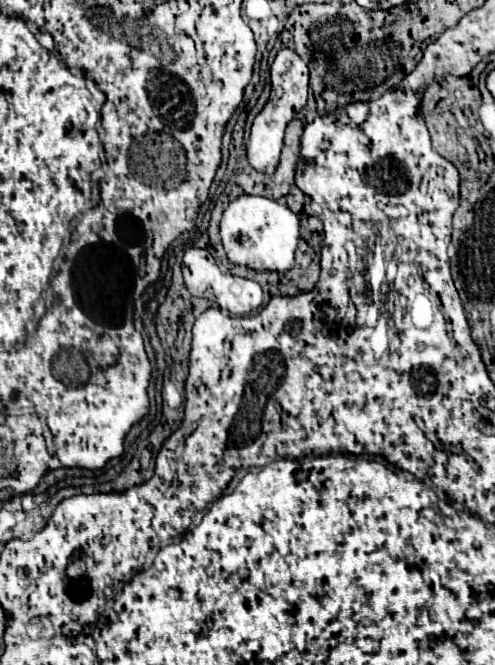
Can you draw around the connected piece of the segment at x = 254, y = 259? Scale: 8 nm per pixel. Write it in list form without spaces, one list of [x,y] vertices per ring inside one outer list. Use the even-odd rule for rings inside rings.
[[[240,195],[234,199],[222,215],[222,247],[228,255],[228,261],[234,265],[244,265],[254,271],[288,271],[295,262],[295,251],[300,241],[299,219],[293,212],[286,212],[278,201],[260,197],[260,195]],[[262,237],[262,249],[256,251],[254,245]],[[264,237],[266,247],[264,249]]]

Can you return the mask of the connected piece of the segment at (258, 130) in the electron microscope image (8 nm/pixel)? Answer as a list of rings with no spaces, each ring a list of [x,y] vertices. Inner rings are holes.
[[[282,49],[282,51],[278,51],[278,55],[272,63],[270,75],[272,75],[270,101],[266,103],[262,113],[256,115],[256,119],[252,123],[250,141],[246,145],[250,165],[258,173],[266,173],[266,175],[272,175],[276,171],[276,165],[280,161],[280,153],[284,147],[284,131],[286,131],[288,121],[292,121],[292,117],[306,105],[306,99],[308,99],[308,65],[302,59],[298,59],[298,55],[292,49]]]

